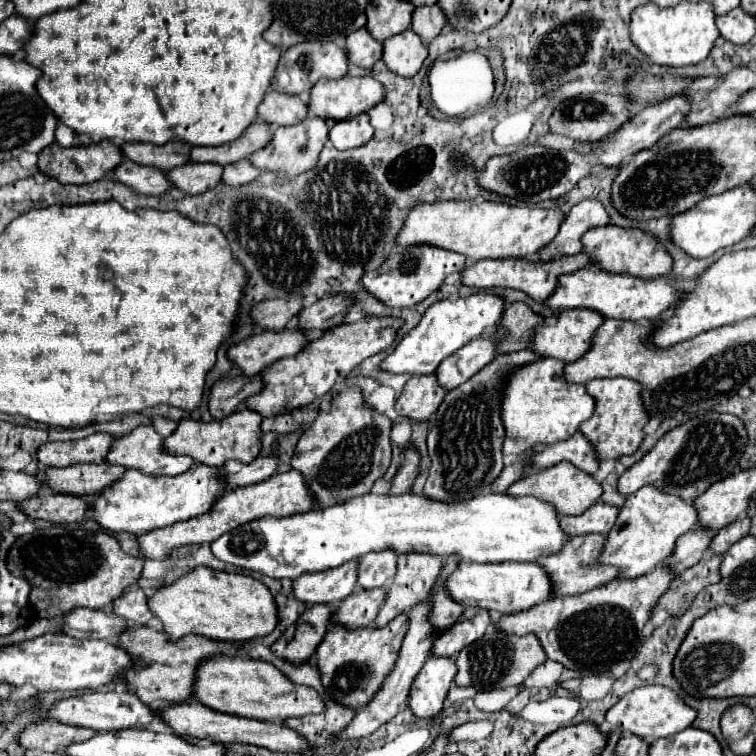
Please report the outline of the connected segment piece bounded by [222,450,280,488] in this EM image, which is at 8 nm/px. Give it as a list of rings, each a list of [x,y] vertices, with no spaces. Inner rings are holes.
[[[272,450],[272,454],[268,454],[264,458],[260,456],[260,458],[252,460],[250,464],[244,464],[240,460],[230,460],[222,468],[224,468],[224,474],[228,476],[230,488],[234,488],[234,486],[258,484],[262,480],[268,480],[272,474],[276,474],[278,462],[280,462],[278,450]]]

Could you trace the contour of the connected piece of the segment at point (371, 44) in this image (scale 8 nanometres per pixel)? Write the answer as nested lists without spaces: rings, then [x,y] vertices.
[[[360,28],[348,34],[346,54],[350,64],[356,64],[360,68],[372,68],[372,64],[382,58],[382,44],[374,42],[374,38],[366,32],[366,28]]]

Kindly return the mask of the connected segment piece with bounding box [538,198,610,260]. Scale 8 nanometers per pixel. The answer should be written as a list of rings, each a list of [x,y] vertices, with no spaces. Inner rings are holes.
[[[582,200],[576,204],[568,214],[566,220],[560,226],[560,232],[556,238],[538,254],[540,260],[552,260],[556,256],[572,256],[578,252],[584,252],[582,236],[596,226],[606,226],[610,222],[610,216],[604,210],[604,204],[600,200]]]

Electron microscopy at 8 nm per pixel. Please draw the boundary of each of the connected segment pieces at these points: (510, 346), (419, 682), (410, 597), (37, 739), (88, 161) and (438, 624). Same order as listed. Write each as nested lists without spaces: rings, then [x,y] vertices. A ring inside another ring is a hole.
[[[514,302],[508,304],[502,324],[504,328],[510,328],[510,336],[506,336],[506,344],[502,344],[502,352],[514,352],[530,346],[530,340],[534,338],[534,330],[544,324],[544,318],[536,314],[528,304]]]
[[[430,656],[412,682],[408,706],[418,718],[432,718],[442,710],[456,676],[456,662],[448,656]]]
[[[408,552],[398,556],[398,572],[388,588],[386,602],[380,608],[376,624],[388,624],[398,614],[410,610],[410,606],[428,598],[440,570],[444,564],[444,556],[438,554],[422,554]]]
[[[38,722],[24,730],[20,736],[20,744],[24,748],[38,748],[46,752],[64,752],[70,744],[84,742],[96,736],[96,730],[66,726],[62,722]]]
[[[98,142],[98,144],[88,144],[88,146],[72,146],[72,148],[62,148],[60,144],[50,144],[46,146],[42,152],[38,152],[38,170],[48,174],[50,178],[58,180],[60,184],[88,184],[94,180],[100,180],[102,176],[106,176],[110,170],[114,170],[114,166],[122,160],[122,152],[120,146],[116,146],[114,142]],[[110,158],[112,158],[112,166],[110,166]]]
[[[438,590],[430,598],[434,602],[434,608],[432,608],[432,614],[430,614],[430,622],[432,622],[432,626],[436,630],[450,628],[450,624],[454,624],[464,612],[464,606],[458,604],[456,600],[452,600],[452,596],[446,590]]]

